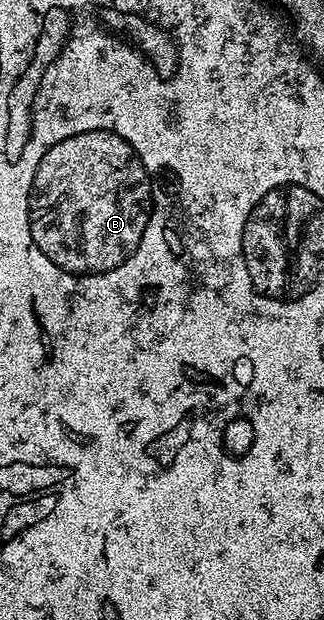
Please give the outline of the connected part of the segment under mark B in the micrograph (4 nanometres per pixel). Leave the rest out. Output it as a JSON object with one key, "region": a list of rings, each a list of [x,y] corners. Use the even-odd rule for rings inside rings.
{"region":[[[89,130],[81,134],[73,134],[57,146],[49,146],[37,162],[37,174],[33,174],[33,184],[27,184],[29,198],[23,213],[27,216],[27,236],[31,236],[31,248],[55,268],[55,272],[63,272],[63,276],[71,276],[71,280],[95,280],[95,276],[111,276],[111,272],[119,272],[119,268],[127,268],[135,256],[139,256],[139,248],[143,248],[143,240],[147,240],[147,228],[151,228],[151,220],[155,220],[155,208],[159,208],[159,196],[155,196],[155,172],[147,168],[147,160],[143,160],[143,152],[133,147],[121,134],[113,134],[113,130]]]}

